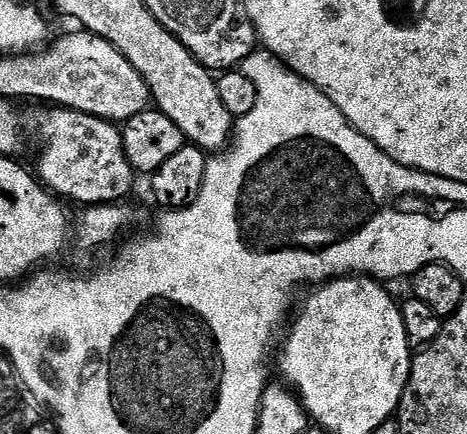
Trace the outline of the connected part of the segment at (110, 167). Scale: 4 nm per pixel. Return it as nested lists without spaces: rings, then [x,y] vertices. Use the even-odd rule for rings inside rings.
[[[49,106],[44,110],[46,112],[37,120],[41,157],[35,172],[46,189],[66,201],[74,200],[80,206],[124,201],[124,196],[133,188],[135,173],[123,150],[121,128],[114,121],[73,112],[70,108]]]

